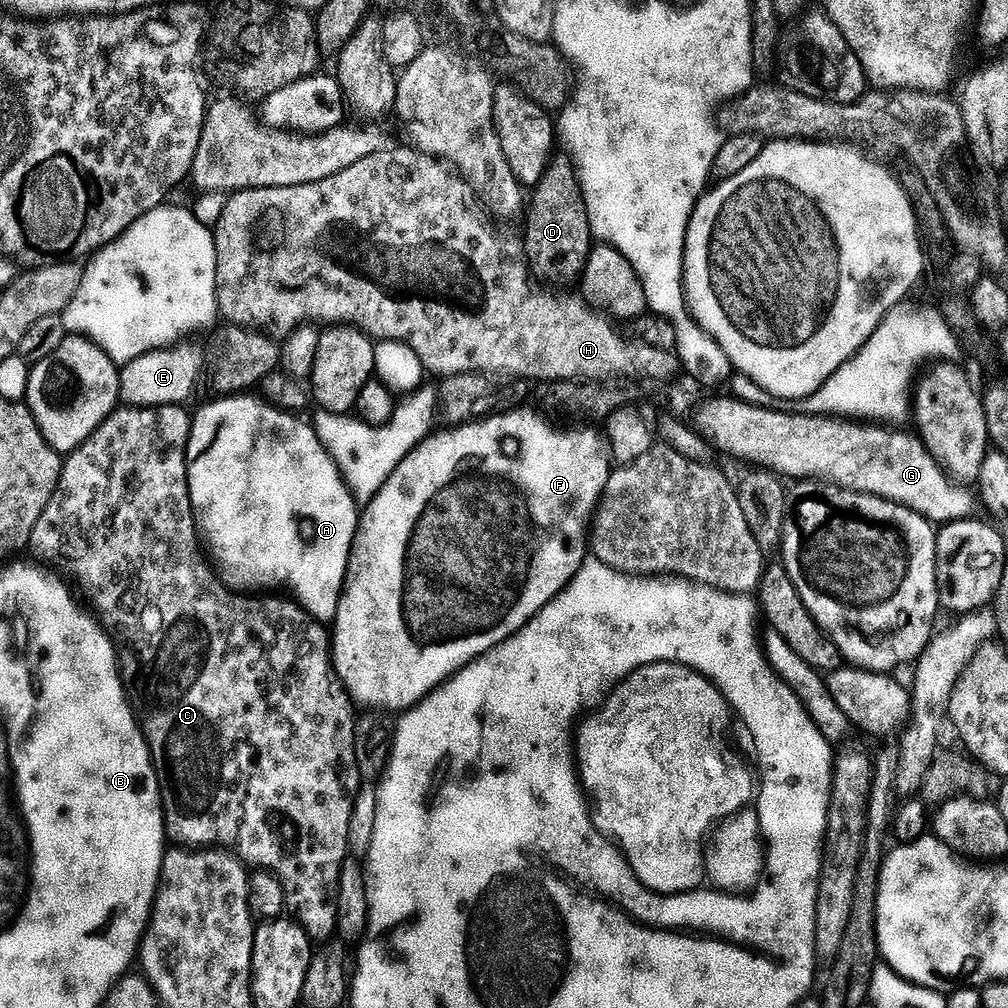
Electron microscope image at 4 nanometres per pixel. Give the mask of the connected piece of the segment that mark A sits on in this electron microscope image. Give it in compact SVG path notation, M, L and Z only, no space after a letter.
M196 412L192 421L192 437L188 439L188 493L192 499L192 510L199 535L206 536L212 550L213 563L225 564L223 574L218 576L220 582L228 578L224 583L226 588L230 587L232 580L236 580L236 584L254 584L254 594L274 592L276 588L289 588L294 594L292 596L296 604L300 605L313 621L331 621L336 614L337 604L345 586L348 560L351 558L352 544L358 531L358 505L343 476L340 475L337 461L326 451L322 440L320 444L319 438L310 429L299 428L298 424L280 424L280 420L276 420L274 424L268 424L268 428L272 430L260 430L260 420L252 420L252 428L256 428L252 436L218 436L216 432L208 432L208 428L216 428L216 424L208 424L208 420L212 420L212 412L208 412L208 416Z

